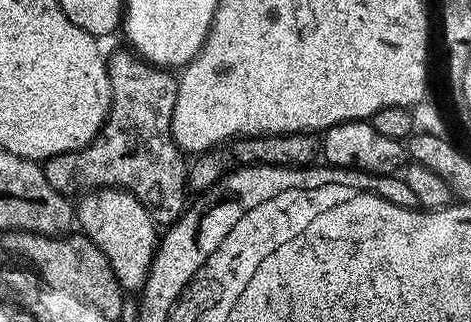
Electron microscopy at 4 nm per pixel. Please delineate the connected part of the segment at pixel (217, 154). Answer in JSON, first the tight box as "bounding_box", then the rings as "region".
{"bounding_box":[187,133,321,191],"region":[[[265,133],[263,135],[244,135],[231,142],[230,148],[217,147],[209,149],[191,158],[188,165],[187,188],[189,190],[203,191],[211,185],[216,185],[233,168],[236,160],[237,166],[245,165],[277,165],[287,169],[303,169],[317,164],[321,156],[321,138],[316,133]]]}

